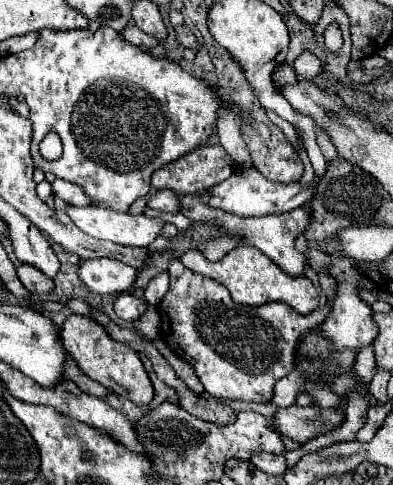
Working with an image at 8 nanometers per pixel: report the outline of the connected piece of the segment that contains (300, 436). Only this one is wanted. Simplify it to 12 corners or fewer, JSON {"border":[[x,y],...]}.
{"border":[[286,407],[272,417],[284,437],[306,443],[344,423],[344,409]]}

